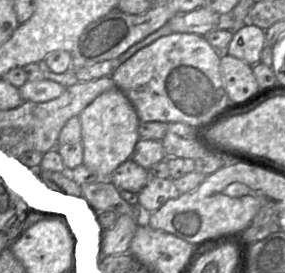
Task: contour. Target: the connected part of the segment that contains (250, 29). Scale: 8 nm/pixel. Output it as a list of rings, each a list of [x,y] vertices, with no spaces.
[[[243,25],[233,31],[227,54],[244,60],[249,65],[255,65],[260,62],[264,47],[265,30],[255,25]]]

